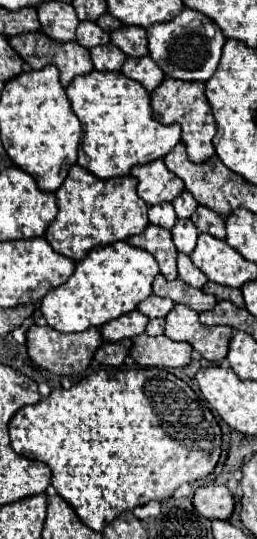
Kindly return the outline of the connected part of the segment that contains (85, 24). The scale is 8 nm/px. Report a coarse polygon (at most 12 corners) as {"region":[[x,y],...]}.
{"region":[[81,21],[77,43],[93,49],[103,43],[103,29]]}

